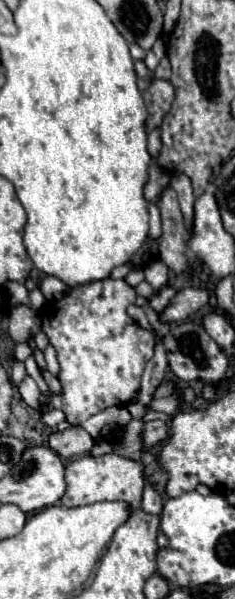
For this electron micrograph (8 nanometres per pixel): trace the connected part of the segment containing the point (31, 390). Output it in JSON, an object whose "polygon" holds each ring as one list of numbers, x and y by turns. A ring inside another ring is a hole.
{"polygon":[[27,375,17,387,19,387,19,393,21,393,23,401,25,401,29,407,39,409,39,387,37,387,37,383]]}

